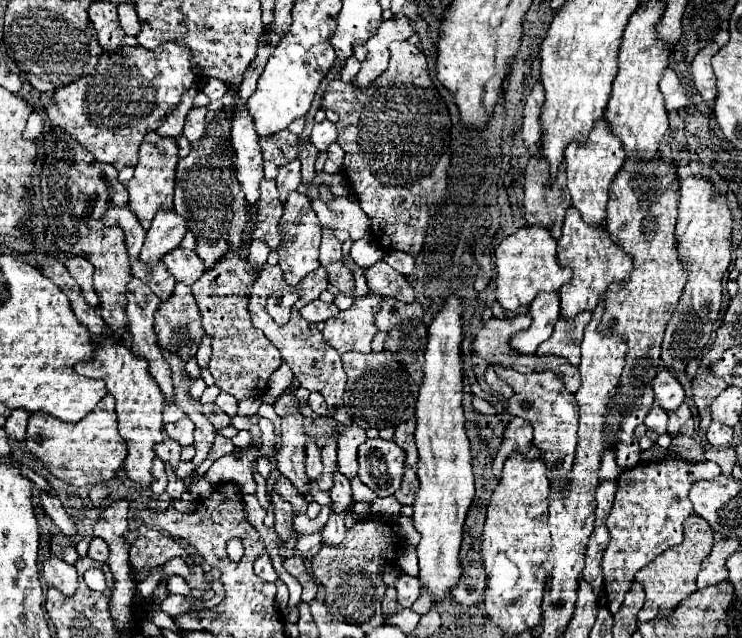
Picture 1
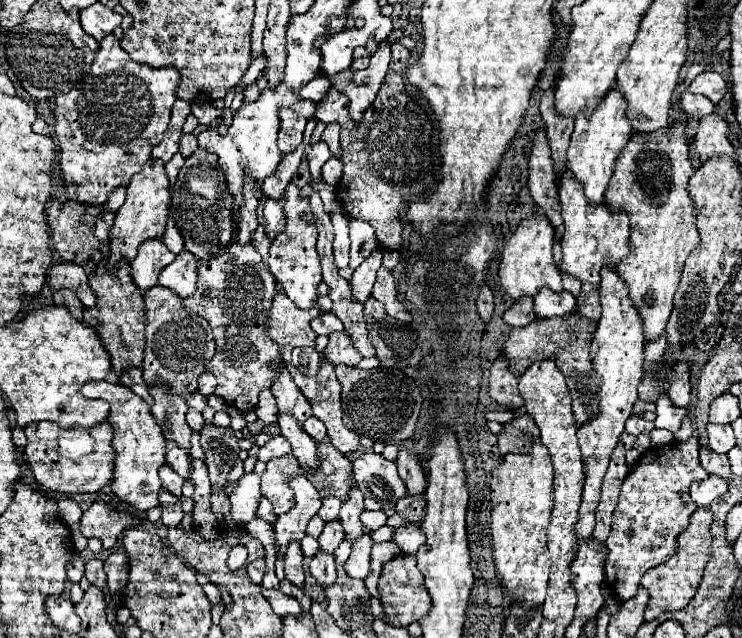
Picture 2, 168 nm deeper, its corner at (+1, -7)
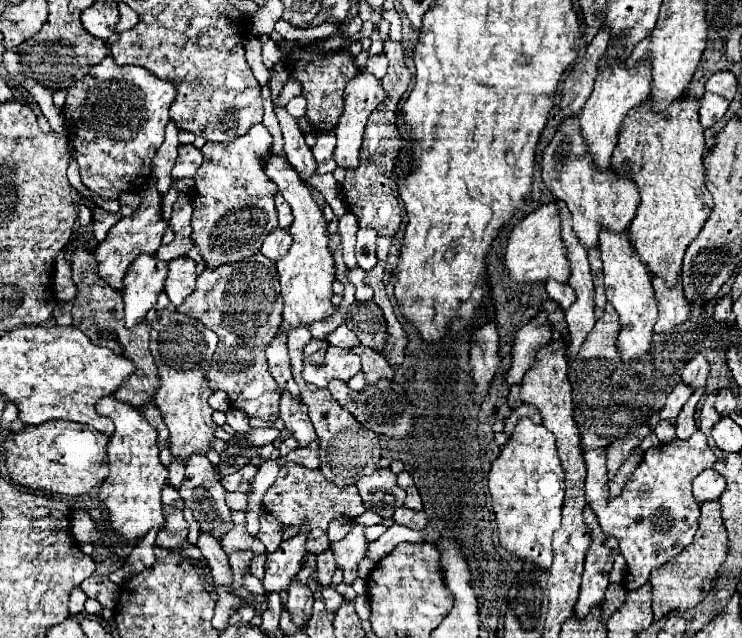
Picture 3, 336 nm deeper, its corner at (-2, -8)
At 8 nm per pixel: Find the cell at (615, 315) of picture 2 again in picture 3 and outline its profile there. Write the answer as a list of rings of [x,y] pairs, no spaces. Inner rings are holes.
[[[602,229],[598,235],[598,247],[600,247],[602,263],[604,263],[606,297],[612,303],[612,307],[618,311],[620,323],[622,323],[622,331],[618,335],[616,345],[618,345],[618,351],[622,353],[624,367],[628,367],[632,359],[638,359],[640,355],[648,351],[650,341],[652,341],[652,329],[658,315],[654,289],[652,289],[652,277],[646,263],[642,263],[640,257],[634,255],[628,231],[616,233],[616,231]]]

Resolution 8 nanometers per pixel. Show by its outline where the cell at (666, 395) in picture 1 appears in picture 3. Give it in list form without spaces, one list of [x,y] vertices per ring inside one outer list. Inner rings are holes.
[[[698,353],[696,357],[692,357],[692,359],[686,363],[686,367],[684,367],[684,371],[682,371],[682,381],[684,381],[686,385],[694,387],[694,389],[704,387],[704,385],[706,385],[706,379],[708,379],[708,371],[710,371],[708,359]]]

